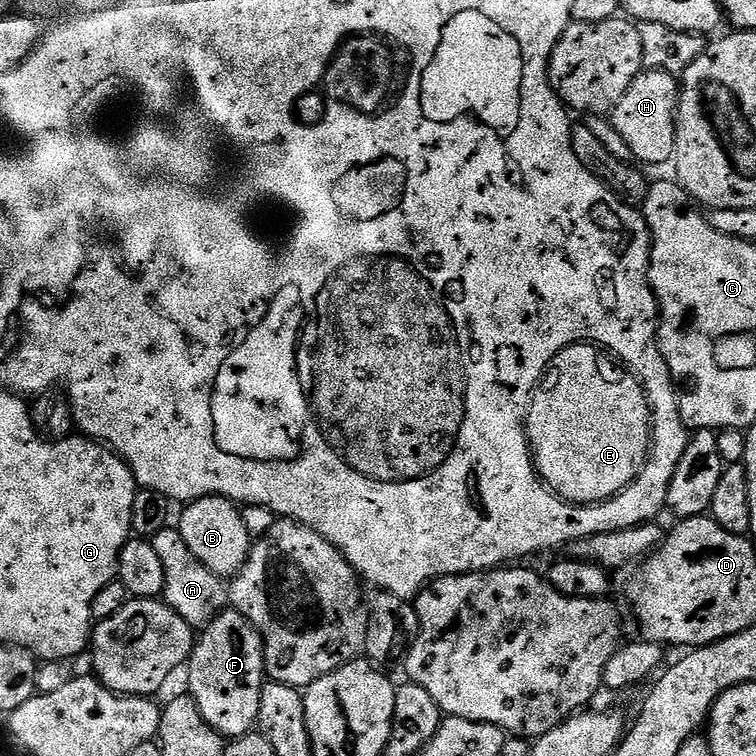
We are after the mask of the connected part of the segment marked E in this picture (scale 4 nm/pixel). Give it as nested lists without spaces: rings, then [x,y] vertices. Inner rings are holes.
[[[585,342],[582,344],[572,344],[570,347],[562,349],[552,360],[549,368],[533,388],[536,389],[530,392],[531,399],[529,399],[526,409],[526,431],[528,434],[528,447],[532,449],[532,462],[536,466],[536,471],[539,472],[541,480],[543,480],[556,495],[563,498],[563,500],[567,500],[570,504],[601,504],[602,501],[618,495],[626,486],[630,486],[630,482],[636,479],[638,473],[644,469],[644,463],[648,461],[648,445],[652,442],[650,396],[649,393],[645,392],[640,379],[632,375],[627,367],[617,363],[611,355],[601,351],[597,345],[591,342]],[[551,392],[556,395],[556,404],[550,405],[549,408],[543,408],[536,400],[546,399]]]

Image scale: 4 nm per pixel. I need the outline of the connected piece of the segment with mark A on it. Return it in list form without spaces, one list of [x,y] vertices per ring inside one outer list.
[[[169,526],[158,530],[151,536],[154,551],[162,561],[165,571],[163,601],[169,604],[187,624],[203,626],[209,624],[220,612],[229,607],[228,588],[221,577],[212,573],[209,568],[194,554],[190,554],[190,546],[186,546],[186,538],[182,538],[179,527]]]

